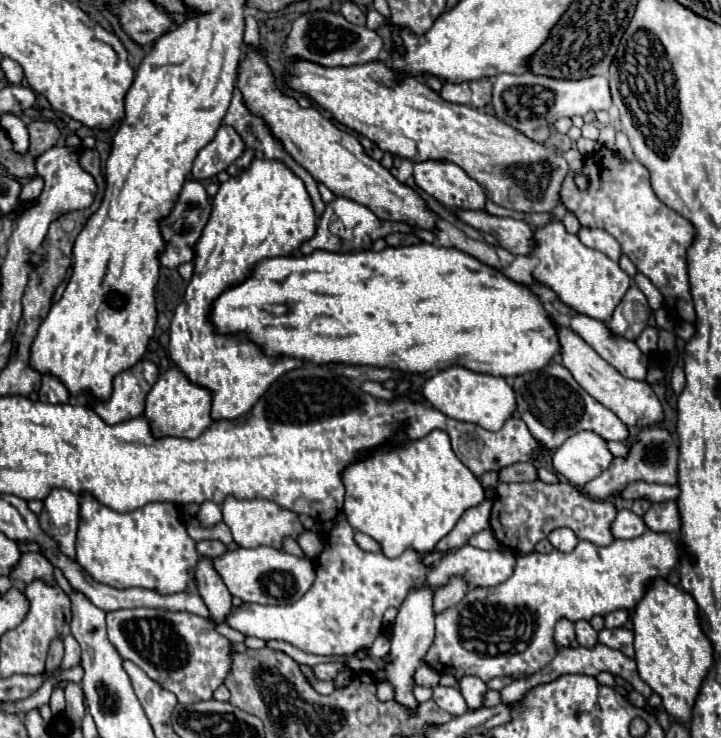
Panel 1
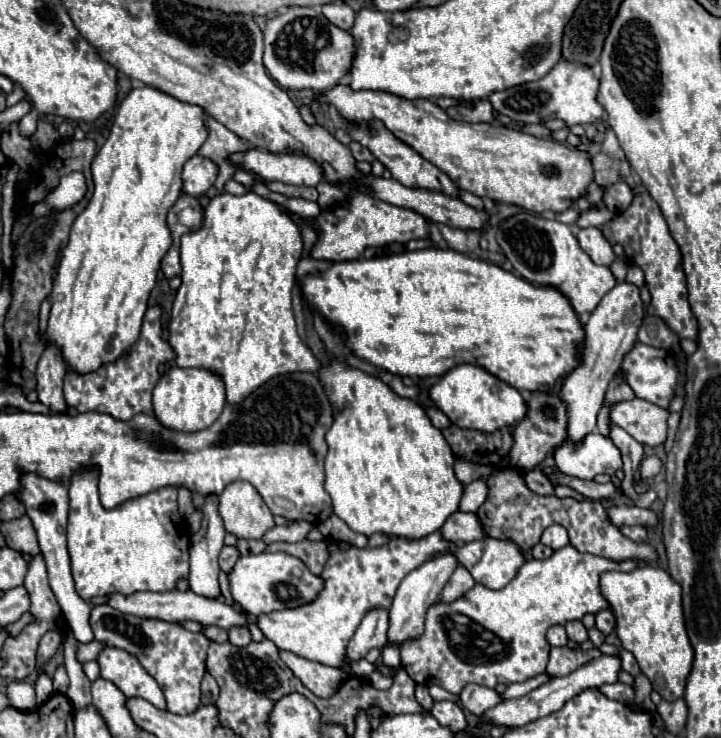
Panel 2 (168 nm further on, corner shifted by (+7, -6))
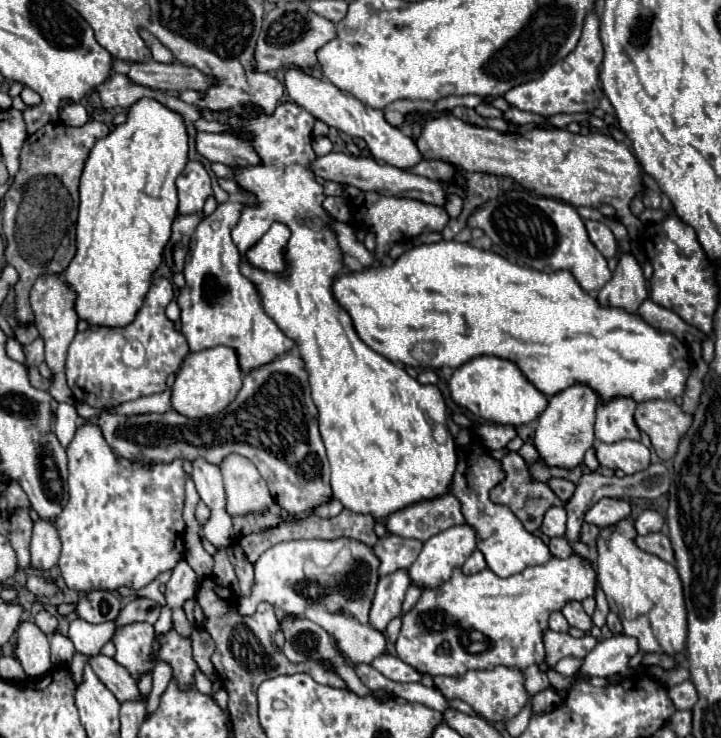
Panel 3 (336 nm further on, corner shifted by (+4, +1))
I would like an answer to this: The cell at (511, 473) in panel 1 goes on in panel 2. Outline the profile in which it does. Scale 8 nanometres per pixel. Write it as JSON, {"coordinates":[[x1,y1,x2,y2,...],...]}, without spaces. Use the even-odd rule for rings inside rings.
{"coordinates":[[532,469,526,473,526,485,538,495,554,495,554,485,540,473,540,469]]}

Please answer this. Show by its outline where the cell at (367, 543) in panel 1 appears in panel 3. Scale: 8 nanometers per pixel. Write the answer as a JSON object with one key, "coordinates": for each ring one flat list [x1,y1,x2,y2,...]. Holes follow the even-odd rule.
{"coordinates":[[447,494,443,498,411,504,399,512,393,512,385,522,385,528,389,534,425,542,431,536,461,524,465,524,465,518,461,514,459,500,453,494]]}

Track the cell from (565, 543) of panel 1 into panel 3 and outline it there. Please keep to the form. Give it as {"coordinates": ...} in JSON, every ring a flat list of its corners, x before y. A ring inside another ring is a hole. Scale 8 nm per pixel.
{"coordinates":[[549,508,541,526,541,532,545,536,557,536,557,538,565,538,565,528,567,528,567,514,563,508]]}

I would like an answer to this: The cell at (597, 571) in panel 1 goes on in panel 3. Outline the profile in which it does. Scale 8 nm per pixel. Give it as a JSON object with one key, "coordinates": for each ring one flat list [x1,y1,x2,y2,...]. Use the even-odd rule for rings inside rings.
{"coordinates":[[571,554,569,558,551,558,541,566,529,566,519,574,509,578,495,576,489,568,465,576,459,568,453,572,451,580,447,580,437,590,423,590,419,602,411,612,403,616,403,626,399,638,395,642,397,656,429,676,453,676,461,678,469,670,493,670,495,666,507,666,525,670,531,664,541,666,545,662,545,646,543,646,543,630,547,630,547,618,551,612,561,610,567,602,583,602,589,596,595,596,597,588,597,572,595,564,581,554]]}

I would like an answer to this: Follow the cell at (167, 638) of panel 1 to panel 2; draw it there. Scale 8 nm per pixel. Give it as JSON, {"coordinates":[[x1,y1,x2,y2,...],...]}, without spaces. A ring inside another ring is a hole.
{"coordinates":[[94,605,90,611,94,639,136,655,144,669,156,679,166,697,166,709,176,715,194,713,200,707,200,681,206,673,206,651,210,641,202,633,190,633,176,623,142,619,120,613,110,605]]}

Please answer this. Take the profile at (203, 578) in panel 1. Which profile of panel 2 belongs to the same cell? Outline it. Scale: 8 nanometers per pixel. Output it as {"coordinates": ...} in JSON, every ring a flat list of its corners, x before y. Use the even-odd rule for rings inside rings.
{"coordinates":[[206,495,202,503,202,527,190,539,190,589,198,595,216,599,218,585,218,555,224,547,224,521,218,513,218,495]]}

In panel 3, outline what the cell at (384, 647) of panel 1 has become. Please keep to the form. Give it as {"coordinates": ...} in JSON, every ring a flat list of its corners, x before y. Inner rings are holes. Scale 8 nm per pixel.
{"coordinates":[[339,538,333,542,281,542,263,552,253,564,255,582,251,586,249,598,255,604,269,602,283,612,301,614,313,620,337,640,337,646,347,656,347,660,351,660,353,664,371,664,371,660,381,656,387,646,383,632,373,630,367,618,377,586,377,566,379,560,373,554,371,546,349,538]]}

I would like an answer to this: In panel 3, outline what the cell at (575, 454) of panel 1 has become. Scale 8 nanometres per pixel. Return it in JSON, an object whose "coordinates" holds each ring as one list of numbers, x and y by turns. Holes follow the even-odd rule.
{"coordinates":[[623,440,613,444,597,442,593,448,601,466,623,470,625,474,635,474,649,466,649,448,635,440]]}

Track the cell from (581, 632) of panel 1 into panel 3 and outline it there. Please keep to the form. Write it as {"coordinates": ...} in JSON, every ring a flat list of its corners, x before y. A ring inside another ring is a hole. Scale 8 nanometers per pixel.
{"coordinates":[[569,602,569,604,565,604,565,608,561,610,561,614,567,618,569,626,573,626,573,628,579,628,583,632,589,632,593,628,593,622,587,616,587,612,583,610,581,602]]}

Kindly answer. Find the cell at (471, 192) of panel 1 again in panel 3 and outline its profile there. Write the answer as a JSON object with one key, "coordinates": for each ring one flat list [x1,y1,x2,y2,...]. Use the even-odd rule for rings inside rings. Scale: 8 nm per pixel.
{"coordinates":[[291,68,291,70,285,72,285,88,287,88,287,94,293,98,293,102,303,106,317,120,321,120,327,126,333,126,333,128,349,134,349,136,363,138,367,142,367,148,371,150,375,160,383,160,383,162,387,162,387,164,391,164,395,168,403,168,403,170,413,168,423,160,423,156,419,154,419,148,413,142,413,138,407,136,397,126,391,126,383,118,381,110,375,110,375,108,359,102,355,96,341,92,331,82,319,80,319,78,311,76,311,74,305,74,303,70]]}

